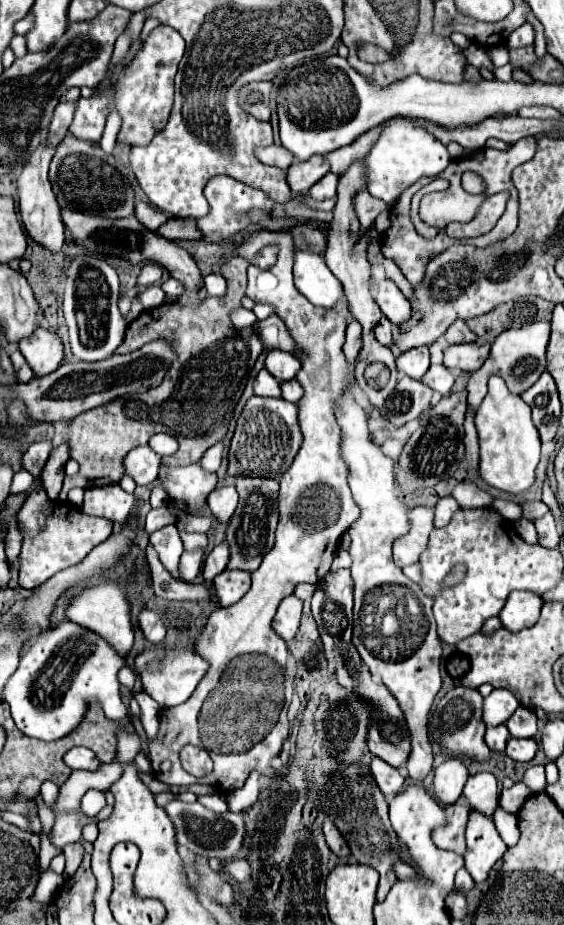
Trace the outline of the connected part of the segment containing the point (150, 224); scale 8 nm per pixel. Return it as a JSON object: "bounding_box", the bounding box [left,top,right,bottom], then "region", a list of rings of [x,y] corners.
{"bounding_box":[136,201,168,231],"region":[[[140,201],[136,205],[136,219],[148,229],[148,231],[156,231],[156,227],[160,227],[160,223],[164,223],[168,217],[164,211],[160,211],[158,207],[146,203],[146,201]]]}

